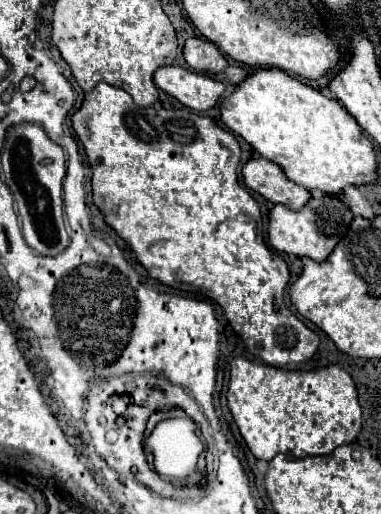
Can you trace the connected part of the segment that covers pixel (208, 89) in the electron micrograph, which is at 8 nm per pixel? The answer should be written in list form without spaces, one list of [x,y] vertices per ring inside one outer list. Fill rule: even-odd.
[[[178,65],[160,67],[154,73],[154,83],[194,111],[212,109],[224,93],[220,81]]]

